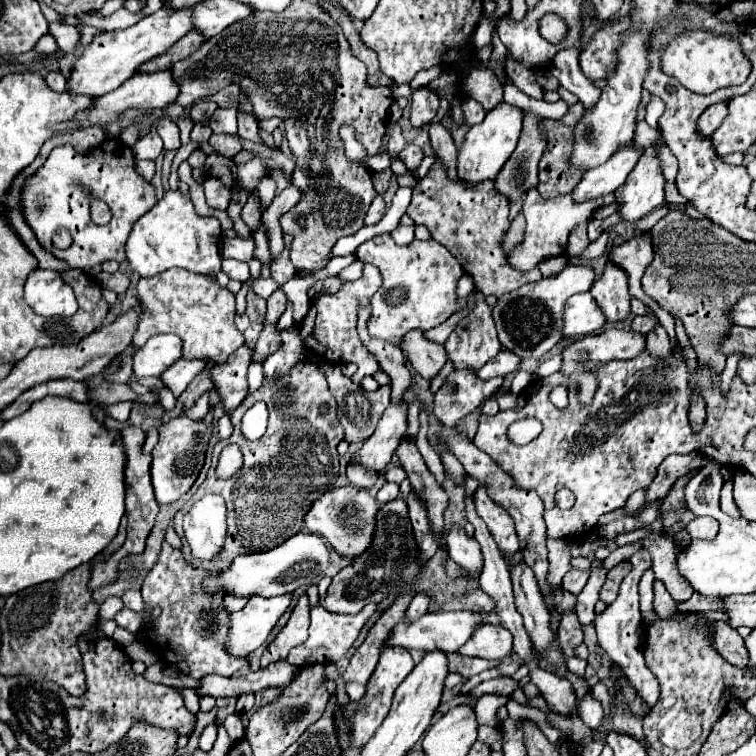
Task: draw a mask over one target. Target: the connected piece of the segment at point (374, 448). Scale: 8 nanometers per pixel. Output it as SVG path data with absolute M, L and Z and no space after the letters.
M389 404L383 418L377 424L373 436L369 436L363 446L353 454L351 462L359 464L365 470L381 472L391 462L391 456L405 436L407 430L407 404Z

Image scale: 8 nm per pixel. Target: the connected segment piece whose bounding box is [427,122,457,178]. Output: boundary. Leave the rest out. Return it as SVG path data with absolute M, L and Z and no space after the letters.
M431 122L427 126L429 130L429 138L433 144L433 150L437 154L437 158L447 166L447 176L455 178L457 170L455 170L455 158L457 158L457 146L455 140L451 136L451 130L447 126L443 126L441 122Z

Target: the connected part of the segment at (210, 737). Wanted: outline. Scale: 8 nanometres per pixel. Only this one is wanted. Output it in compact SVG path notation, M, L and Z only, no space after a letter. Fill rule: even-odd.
M209 724L209 726L201 732L201 736L199 736L199 748L201 748L201 750L211 750L215 738L217 738L217 726L215 726L215 724Z

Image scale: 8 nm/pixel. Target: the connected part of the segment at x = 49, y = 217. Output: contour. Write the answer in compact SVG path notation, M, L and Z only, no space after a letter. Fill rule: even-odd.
M109 140L89 150L87 154L75 152L71 146L57 146L51 150L47 162L33 174L23 188L23 212L25 220L33 228L37 240L45 250L55 254L55 258L67 262L71 268L89 270L105 260L125 260L125 240L131 232L133 222L151 210L157 202L155 188L135 170L133 150L121 140ZM83 184L89 192L109 204L113 218L107 226L93 224L89 216L89 200L85 192L77 186ZM59 230L67 230L73 244L67 250L53 246L51 236Z

